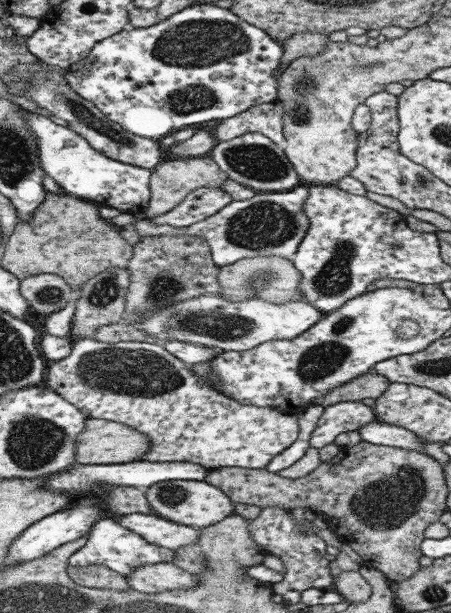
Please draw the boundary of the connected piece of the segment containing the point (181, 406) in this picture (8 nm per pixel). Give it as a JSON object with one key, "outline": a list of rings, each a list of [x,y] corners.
{"outline":[[[80,338],[73,340],[73,347],[68,357],[55,361],[47,367],[44,384],[50,387],[58,395],[66,398],[66,401],[74,404],[86,418],[94,418],[106,421],[115,421],[122,423],[144,434],[150,440],[150,451],[144,454],[141,459],[154,462],[188,462],[197,463],[206,469],[215,470],[218,468],[246,468],[246,469],[264,469],[270,460],[273,460],[284,449],[296,442],[299,435],[299,415],[290,415],[265,407],[256,407],[249,405],[240,405],[237,401],[231,400],[216,389],[208,386],[200,375],[196,375],[193,367],[186,365],[171,353],[164,350],[161,343],[139,343],[138,341],[128,341],[124,343],[102,343],[94,341],[92,338]]]}

